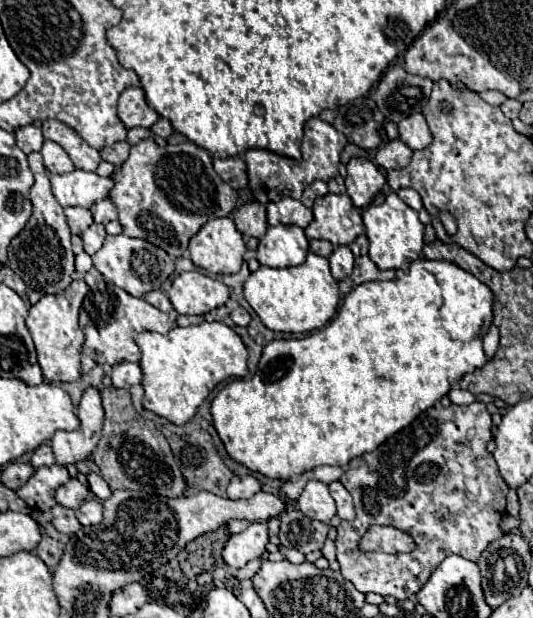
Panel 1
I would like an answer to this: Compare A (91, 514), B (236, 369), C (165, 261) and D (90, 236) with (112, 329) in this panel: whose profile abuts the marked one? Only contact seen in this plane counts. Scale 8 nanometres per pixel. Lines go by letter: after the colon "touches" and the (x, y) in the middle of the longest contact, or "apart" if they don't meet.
A: apart
B: touches (149, 331)
C: touches (123, 289)
D: apart

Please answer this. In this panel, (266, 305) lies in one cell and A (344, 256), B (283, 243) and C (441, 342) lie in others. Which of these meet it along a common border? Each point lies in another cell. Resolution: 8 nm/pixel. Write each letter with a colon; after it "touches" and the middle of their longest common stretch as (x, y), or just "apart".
A: touches (330, 271)
B: touches (285, 267)
C: touches (326, 325)

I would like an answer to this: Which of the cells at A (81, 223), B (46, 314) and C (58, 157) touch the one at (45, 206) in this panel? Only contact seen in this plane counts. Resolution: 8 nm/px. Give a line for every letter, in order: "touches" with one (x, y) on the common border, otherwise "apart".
A: touches (66, 221)
B: touches (58, 293)
C: touches (43, 162)

